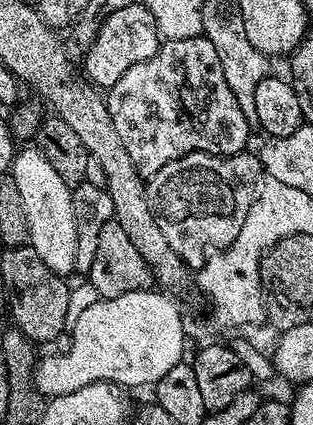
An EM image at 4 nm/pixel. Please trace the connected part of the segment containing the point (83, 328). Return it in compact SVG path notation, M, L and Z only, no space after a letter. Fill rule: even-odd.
M155 291L129 293L103 301L100 307L89 305L77 313L73 326L76 335L68 350L68 354L59 361L58 372L61 383L71 389L79 389L89 383L102 381L106 384L122 386L155 385L172 367L181 363L186 337L180 325L176 312L172 313L165 295Z

